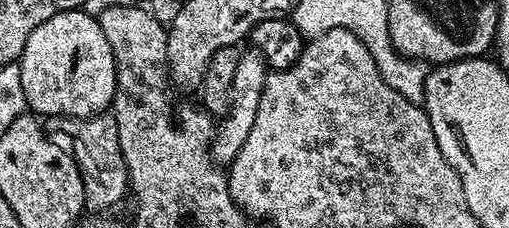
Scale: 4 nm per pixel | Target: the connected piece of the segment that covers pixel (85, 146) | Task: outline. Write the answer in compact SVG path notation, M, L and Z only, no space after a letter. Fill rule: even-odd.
M114 115L63 118L58 124L60 130L71 139L69 148L83 179L83 198L86 207L111 208L114 204L121 203L123 195L128 195L129 181L125 158L121 154L121 142L117 140L117 122Z

